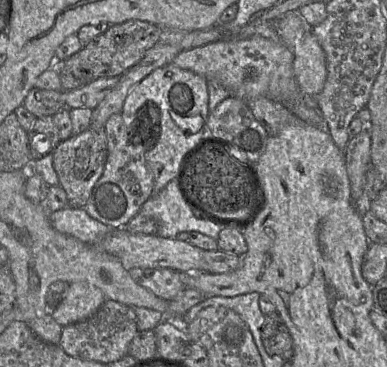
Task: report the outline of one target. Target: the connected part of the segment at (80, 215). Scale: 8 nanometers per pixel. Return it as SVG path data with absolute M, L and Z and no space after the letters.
M81 208L50 211L49 218L57 231L73 236L87 244L98 243L115 229L95 220Z

